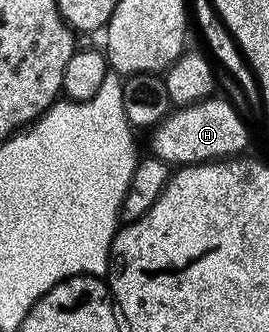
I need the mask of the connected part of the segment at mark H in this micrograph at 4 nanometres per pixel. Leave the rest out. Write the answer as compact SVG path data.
M211 98L175 107L153 129L149 151L171 166L209 164L211 160L237 157L246 148L250 132L242 116L226 100Z

